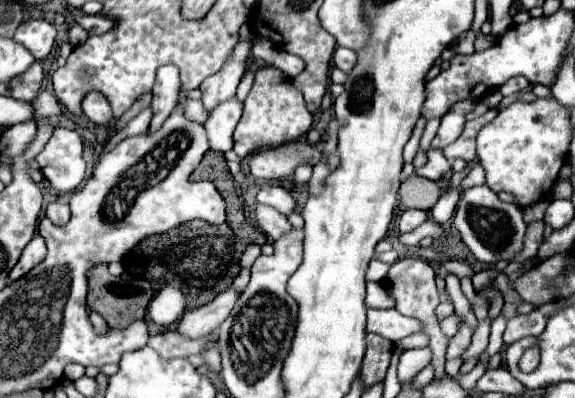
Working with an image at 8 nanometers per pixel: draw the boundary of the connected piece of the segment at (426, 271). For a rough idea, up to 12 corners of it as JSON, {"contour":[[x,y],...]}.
{"contour":[[398,259],[384,279],[396,311],[423,324],[434,378],[445,375],[447,338],[434,309],[436,273]]}

